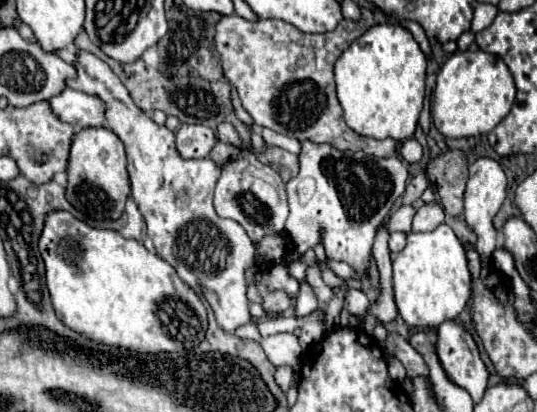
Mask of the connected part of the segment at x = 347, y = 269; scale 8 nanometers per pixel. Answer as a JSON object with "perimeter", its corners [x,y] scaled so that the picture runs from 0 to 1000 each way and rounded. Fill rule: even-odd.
{"perimeter":[[[609,624],[609,633],[605,638],[598,638],[594,633],[594,643],[601,643],[601,648],[609,648],[609,653],[616,653],[616,658],[624,658],[631,672],[639,672],[639,677],[654,677],[654,672],[661,672],[661,658],[654,653],[654,643],[646,643],[646,638],[635,638],[635,633],[620,633],[620,629],[613,629]]]}

